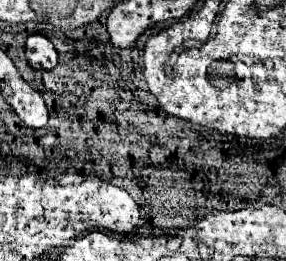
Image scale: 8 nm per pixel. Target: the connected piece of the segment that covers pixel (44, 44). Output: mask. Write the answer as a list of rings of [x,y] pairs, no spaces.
[[[33,33],[27,37],[25,57],[33,69],[53,69],[57,65],[57,51],[53,43],[41,33]]]

